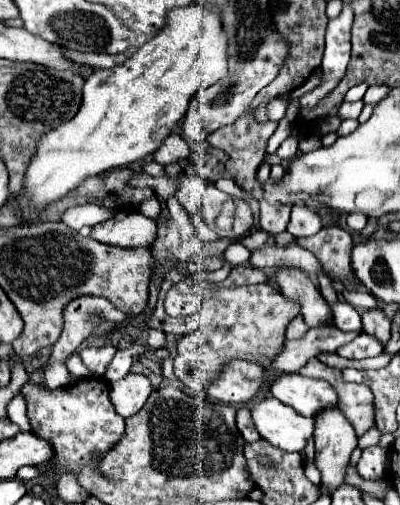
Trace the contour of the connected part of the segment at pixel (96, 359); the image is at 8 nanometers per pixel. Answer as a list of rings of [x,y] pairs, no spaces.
[[[88,346],[88,348],[80,350],[78,354],[80,354],[82,362],[84,362],[92,372],[96,372],[96,374],[102,376],[102,374],[106,372],[108,364],[112,362],[114,354],[116,354],[116,348],[114,348],[114,346],[100,346],[100,348]]]

